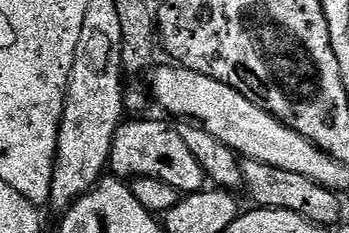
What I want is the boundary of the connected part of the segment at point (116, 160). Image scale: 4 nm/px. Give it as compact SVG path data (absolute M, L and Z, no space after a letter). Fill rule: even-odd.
M136 118L121 122L116 134L112 137L112 151L108 157L111 173L117 179L131 180L154 176L154 180L162 180L179 190L181 195L198 194L205 189L206 179L202 164L194 160L190 148L186 148L186 140L182 140L179 129L175 125L167 126L156 118Z

